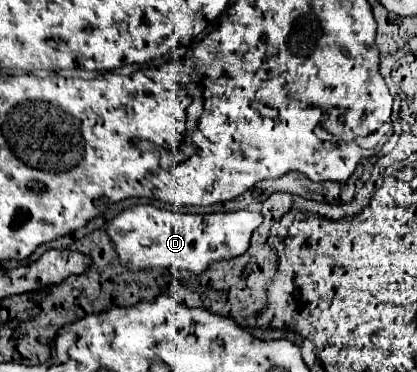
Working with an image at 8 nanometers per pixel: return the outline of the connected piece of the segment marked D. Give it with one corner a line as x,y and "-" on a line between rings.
138,204
132,206
118,216
114,216
106,232
112,238
118,258
122,264
128,264
130,270
144,270
144,268
182,268
190,270
194,274
200,274
208,268
214,260
228,260
244,254
250,244
252,232
262,224
262,214
252,210
238,210
238,212
226,212
226,214
180,214
164,208
154,208
150,204

